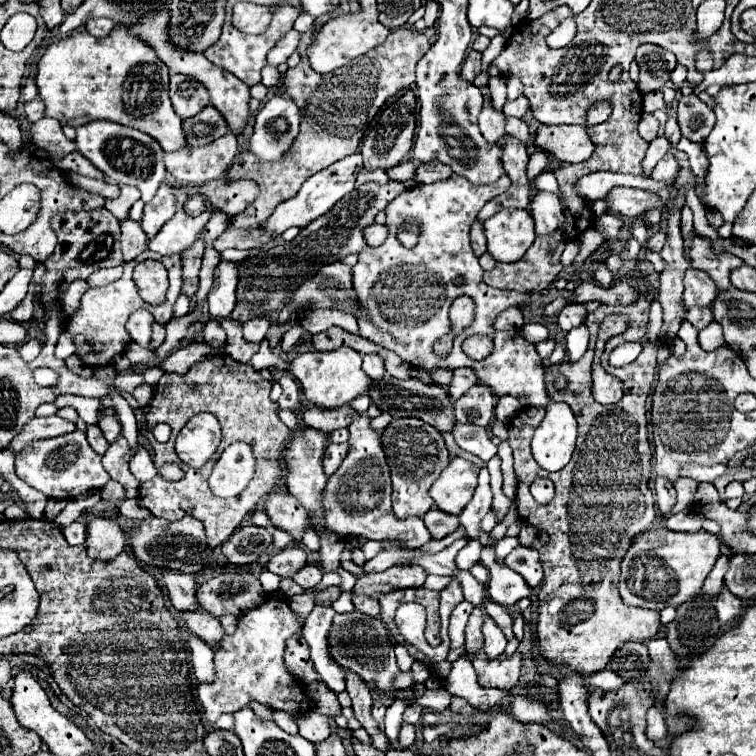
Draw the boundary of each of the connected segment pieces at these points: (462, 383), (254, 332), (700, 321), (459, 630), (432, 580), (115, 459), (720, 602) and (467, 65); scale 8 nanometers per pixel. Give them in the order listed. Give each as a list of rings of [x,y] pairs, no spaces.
[[[458,368],[452,372],[452,382],[448,384],[448,394],[452,400],[460,398],[470,386],[474,386],[478,382],[476,374],[470,368]]]
[[[252,318],[244,326],[244,338],[248,342],[262,342],[268,326],[270,326],[270,318]]]
[[[690,308],[688,314],[686,314],[686,320],[694,328],[702,330],[702,328],[706,328],[712,322],[712,310],[710,308]]]
[[[462,602],[460,606],[454,608],[452,616],[450,616],[450,648],[458,648],[458,646],[464,646],[464,628],[466,628],[466,622],[468,622],[468,616],[472,612],[472,604],[470,602]]]
[[[428,576],[428,580],[426,580],[426,588],[428,590],[436,590],[436,592],[442,592],[448,584],[450,584],[450,576]]]
[[[120,436],[104,454],[104,468],[112,480],[116,480],[124,486],[126,498],[136,498],[140,482],[128,472],[128,460],[130,460],[130,446],[128,446],[126,438]]]
[[[726,586],[718,594],[718,598],[714,600],[714,606],[718,612],[718,620],[722,624],[730,624],[736,618],[740,618],[740,614],[742,614],[742,600],[738,596],[734,596],[730,590],[726,590]]]
[[[476,50],[468,52],[466,62],[462,64],[462,78],[466,80],[474,80],[480,74],[480,54]]]

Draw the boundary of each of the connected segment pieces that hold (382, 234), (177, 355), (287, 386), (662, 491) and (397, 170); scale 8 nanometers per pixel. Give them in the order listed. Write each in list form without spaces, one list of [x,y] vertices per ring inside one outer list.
[[[370,224],[364,230],[364,238],[366,238],[368,246],[380,246],[380,244],[384,244],[386,236],[388,236],[388,228],[380,226],[380,224]]]
[[[188,342],[184,344],[180,350],[176,350],[174,354],[170,354],[164,362],[158,364],[158,368],[162,368],[164,372],[176,372],[176,374],[186,374],[188,368],[204,358],[210,358],[214,354],[222,354],[224,350],[218,348],[210,348],[210,344],[196,344],[196,342]]]
[[[286,372],[282,374],[278,382],[282,386],[282,396],[278,400],[278,406],[288,408],[288,410],[298,410],[300,408],[300,386],[296,384],[296,380]]]
[[[656,478],[656,504],[662,514],[668,514],[676,504],[676,490],[668,478]]]
[[[404,160],[404,162],[400,162],[398,166],[394,166],[394,168],[386,170],[386,174],[388,174],[388,178],[390,178],[390,180],[406,182],[406,180],[410,180],[410,178],[414,176],[414,170],[416,170],[416,166],[414,166],[410,160]]]

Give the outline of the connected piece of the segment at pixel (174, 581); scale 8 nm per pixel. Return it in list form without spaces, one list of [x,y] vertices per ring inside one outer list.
[[[164,570],[164,582],[168,588],[168,596],[172,600],[172,606],[178,612],[184,610],[198,610],[198,600],[196,600],[196,580],[194,576],[182,576],[172,570]]]

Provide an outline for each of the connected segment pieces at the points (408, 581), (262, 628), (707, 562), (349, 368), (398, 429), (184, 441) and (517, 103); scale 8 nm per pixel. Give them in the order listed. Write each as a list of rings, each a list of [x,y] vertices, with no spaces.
[[[394,566],[378,574],[366,574],[354,584],[354,594],[380,596],[400,588],[420,588],[426,580],[426,574],[420,566]]]
[[[268,600],[260,608],[254,608],[238,618],[238,630],[226,636],[214,650],[216,680],[214,684],[200,684],[196,687],[197,697],[203,708],[203,717],[216,722],[222,714],[234,714],[250,700],[258,700],[274,710],[288,714],[308,712],[308,700],[304,690],[288,674],[284,666],[286,640],[292,634],[300,634],[302,624],[284,600]]]
[[[654,526],[634,538],[630,550],[624,554],[620,564],[618,590],[622,602],[628,606],[640,606],[650,610],[662,610],[666,606],[680,606],[700,594],[700,588],[714,568],[720,556],[718,536],[698,530],[698,532],[672,532],[666,526]]]
[[[338,348],[334,352],[306,352],[300,354],[292,364],[290,372],[300,382],[304,396],[322,408],[338,408],[352,402],[356,396],[368,392],[370,378],[360,368],[362,356],[350,348]]]
[[[400,418],[400,420],[394,420],[382,432],[382,442],[384,442],[386,458],[390,464],[390,472],[392,472],[394,516],[396,518],[424,516],[434,506],[434,500],[430,498],[428,490],[430,490],[432,482],[438,478],[438,474],[450,462],[442,434],[418,418]]]
[[[204,412],[188,420],[176,438],[176,452],[184,464],[192,468],[204,466],[220,444],[220,424],[218,420]]]
[[[518,96],[516,100],[508,100],[502,108],[502,112],[506,116],[514,116],[514,118],[522,118],[526,114],[526,110],[528,110],[528,100],[524,96]]]

